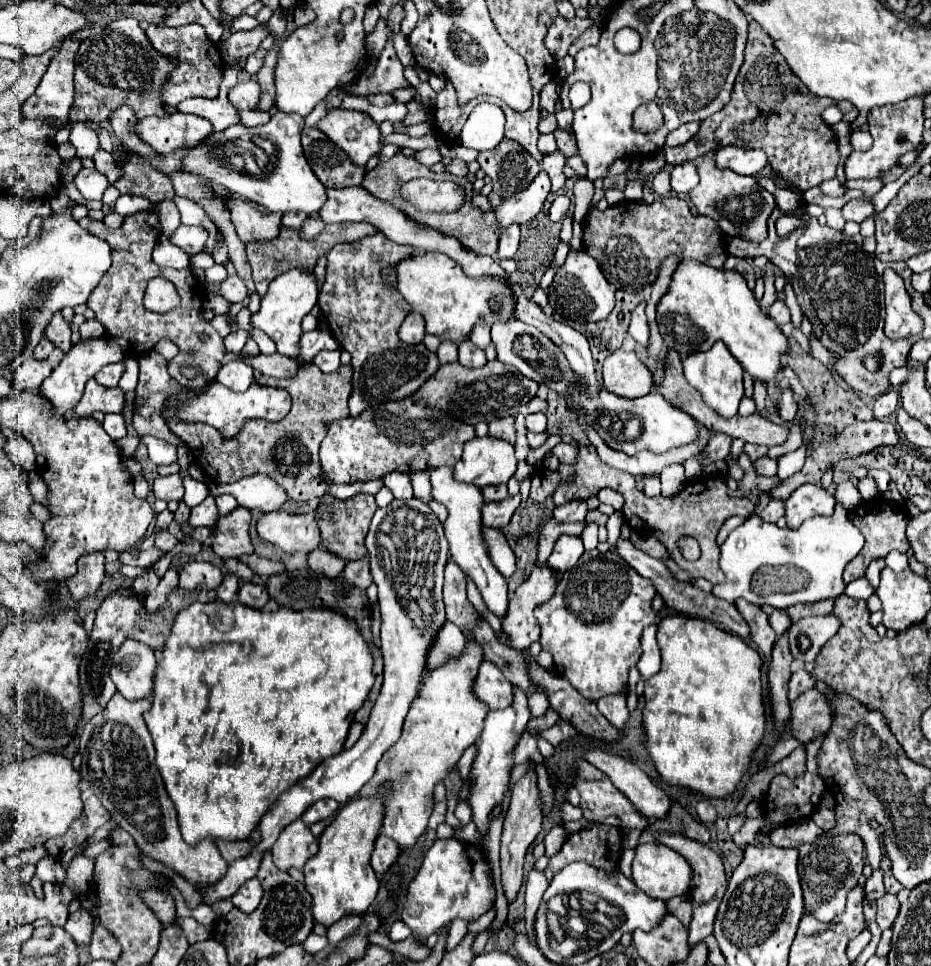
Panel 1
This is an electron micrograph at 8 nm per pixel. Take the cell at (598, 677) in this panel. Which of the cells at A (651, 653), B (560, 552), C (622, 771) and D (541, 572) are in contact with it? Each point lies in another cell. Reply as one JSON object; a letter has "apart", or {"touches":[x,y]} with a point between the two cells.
{"A":{"touches":[640,641]},"B":{"touches":[574,565]},"C":"apart","D":{"touches":[541,604]}}

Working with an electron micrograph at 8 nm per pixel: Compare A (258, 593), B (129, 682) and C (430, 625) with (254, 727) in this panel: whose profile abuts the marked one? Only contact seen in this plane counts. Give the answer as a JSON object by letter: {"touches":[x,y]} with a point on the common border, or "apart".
{"A":{"touches":[248,605]},"B":{"touches":[155,676]},"C":{"touches":[296,783]}}

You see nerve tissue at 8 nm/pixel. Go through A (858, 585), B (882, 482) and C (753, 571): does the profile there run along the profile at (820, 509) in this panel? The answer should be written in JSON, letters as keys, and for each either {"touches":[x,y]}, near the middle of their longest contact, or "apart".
{"A":"apart","B":"apart","C":{"touches":[814,517]}}

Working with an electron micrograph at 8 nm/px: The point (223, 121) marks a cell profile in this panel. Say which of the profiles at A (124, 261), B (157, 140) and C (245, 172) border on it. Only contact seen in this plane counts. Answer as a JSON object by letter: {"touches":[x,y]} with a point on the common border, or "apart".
{"A":"apart","B":{"touches":[200,116]},"C":{"touches":[227,128]}}

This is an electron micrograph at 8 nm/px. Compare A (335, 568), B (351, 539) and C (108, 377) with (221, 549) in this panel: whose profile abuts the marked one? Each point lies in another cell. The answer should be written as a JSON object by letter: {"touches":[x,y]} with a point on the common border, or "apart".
{"A":"apart","B":"apart","C":"apart"}

